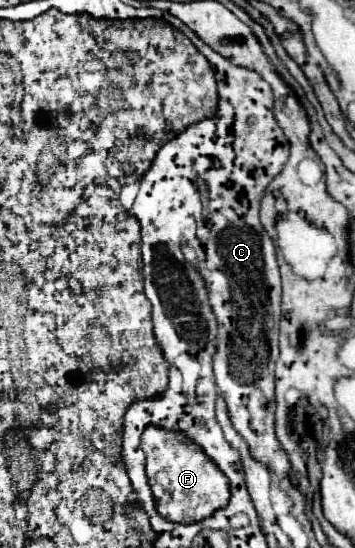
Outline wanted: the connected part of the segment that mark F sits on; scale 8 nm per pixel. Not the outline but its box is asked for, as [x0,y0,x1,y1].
[141,427,229,523]

